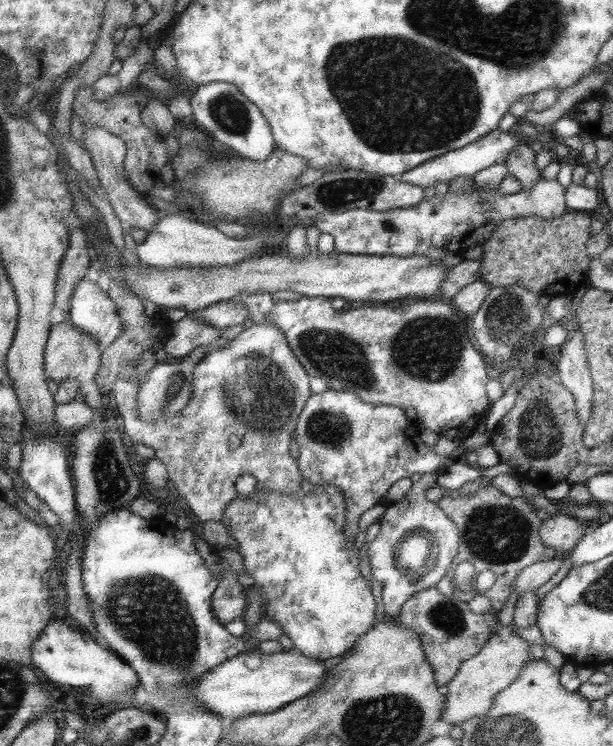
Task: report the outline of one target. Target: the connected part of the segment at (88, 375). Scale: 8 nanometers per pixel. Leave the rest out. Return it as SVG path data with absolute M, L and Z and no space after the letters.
M67 319L50 326L43 351L43 372L46 380L56 384L66 378L73 378L78 384L79 391L87 398L87 406L93 412L103 414L104 396L95 384L95 373L100 365L100 349L98 342L90 334L77 330Z

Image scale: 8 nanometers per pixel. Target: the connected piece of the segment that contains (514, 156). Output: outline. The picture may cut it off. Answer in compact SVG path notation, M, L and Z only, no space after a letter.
M518 144L514 150L507 155L504 165L506 171L519 181L521 188L527 190L533 186L540 177L539 169L535 167L535 153L531 151L528 144Z

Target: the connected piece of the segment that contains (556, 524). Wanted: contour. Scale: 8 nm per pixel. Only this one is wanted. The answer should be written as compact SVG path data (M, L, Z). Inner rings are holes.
M566 513L549 516L541 521L537 536L543 546L554 550L561 550L566 555L574 547L577 541L591 530L596 524L588 522L581 524Z

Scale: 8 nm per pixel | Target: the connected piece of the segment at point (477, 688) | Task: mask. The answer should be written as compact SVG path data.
M497 626L485 644L471 658L464 659L453 679L441 689L444 705L440 722L445 721L452 726L483 716L491 708L494 696L513 683L519 671L532 660L529 649L529 644L510 626Z

